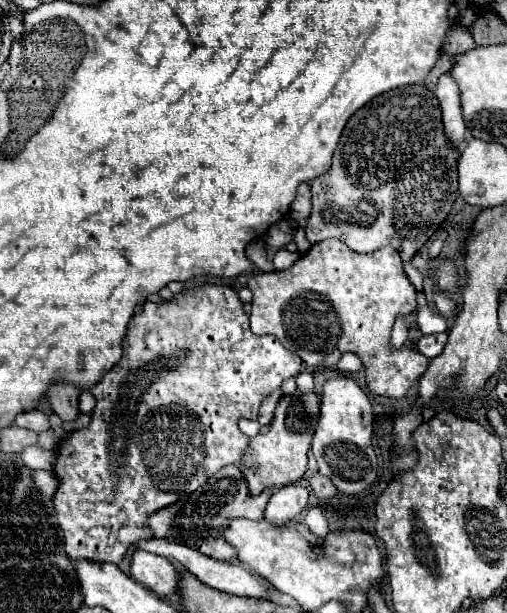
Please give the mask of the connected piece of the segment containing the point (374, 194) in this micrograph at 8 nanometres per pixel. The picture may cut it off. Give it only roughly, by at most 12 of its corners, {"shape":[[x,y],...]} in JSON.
{"shape":[[425,85],[371,99],[307,239],[409,263],[459,195]]}

